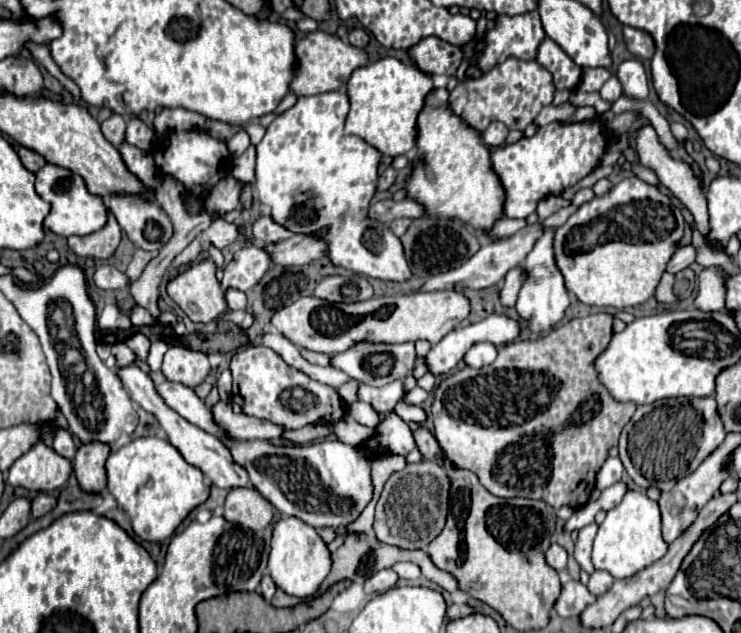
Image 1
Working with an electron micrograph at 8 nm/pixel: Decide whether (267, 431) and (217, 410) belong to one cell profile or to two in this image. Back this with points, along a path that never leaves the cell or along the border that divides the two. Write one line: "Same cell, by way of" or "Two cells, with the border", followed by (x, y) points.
Same cell, by way of (239, 432)

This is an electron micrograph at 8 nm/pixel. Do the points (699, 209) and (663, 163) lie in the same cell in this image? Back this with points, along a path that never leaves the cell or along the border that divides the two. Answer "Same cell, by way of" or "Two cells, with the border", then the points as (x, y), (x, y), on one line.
Same cell, by way of (673, 168)

